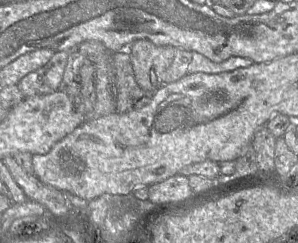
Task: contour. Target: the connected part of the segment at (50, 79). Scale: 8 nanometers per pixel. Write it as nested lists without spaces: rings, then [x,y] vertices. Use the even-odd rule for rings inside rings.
[[[68,51],[55,52],[46,65],[24,76],[17,84],[24,98],[48,95],[59,90],[67,59]]]

